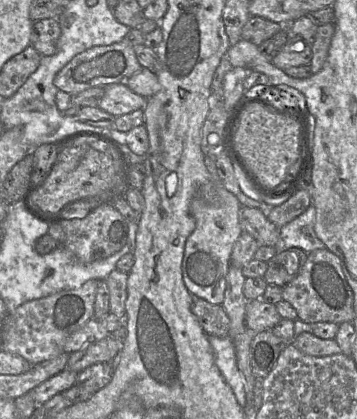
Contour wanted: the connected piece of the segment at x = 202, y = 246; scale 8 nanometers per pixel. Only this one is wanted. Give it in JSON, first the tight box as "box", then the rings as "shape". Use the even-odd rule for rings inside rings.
{"box":[182,157,243,305],"shape":[[[205,157],[205,165],[210,173],[210,179],[198,188],[190,203],[190,214],[195,220],[196,228],[185,244],[182,276],[185,286],[194,298],[204,299],[214,305],[222,305],[232,249],[243,232],[239,221],[242,205],[223,186],[214,161]]]}

